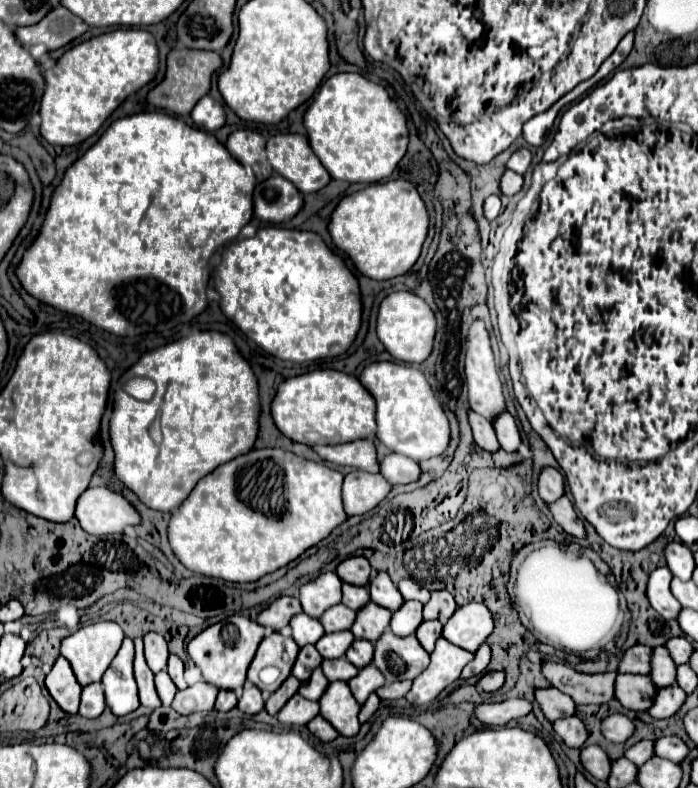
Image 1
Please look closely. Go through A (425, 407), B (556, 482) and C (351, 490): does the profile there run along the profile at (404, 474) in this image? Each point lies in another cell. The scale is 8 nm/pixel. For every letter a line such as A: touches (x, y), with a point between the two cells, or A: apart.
A: touches (403, 455)
B: apart
C: touches (386, 478)

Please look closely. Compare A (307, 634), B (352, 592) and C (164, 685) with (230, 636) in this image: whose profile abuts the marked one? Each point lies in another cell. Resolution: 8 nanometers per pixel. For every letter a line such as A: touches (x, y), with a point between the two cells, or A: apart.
A: apart
B: apart
C: apart

